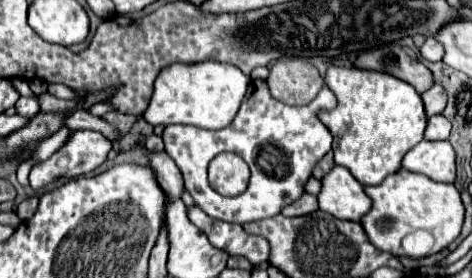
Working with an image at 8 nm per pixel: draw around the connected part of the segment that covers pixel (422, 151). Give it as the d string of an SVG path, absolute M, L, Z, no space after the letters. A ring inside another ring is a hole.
M421 141L405 157L403 167L407 171L423 173L433 181L455 181L455 151L449 141Z

